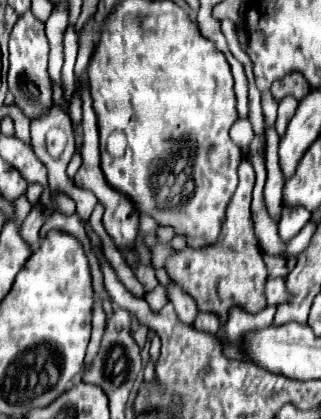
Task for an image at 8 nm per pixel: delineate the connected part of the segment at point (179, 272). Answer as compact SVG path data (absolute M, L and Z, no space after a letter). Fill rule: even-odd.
M248 160L240 162L238 178L240 178L240 184L226 208L226 218L222 224L220 240L204 248L186 248L184 252L180 250L166 260L166 270L170 278L198 302L200 310L212 310L220 314L222 324L226 320L228 308L234 304L242 306L248 312L258 312L266 306L266 298L264 298L266 266L260 258L258 240L254 236L254 228L250 220L254 168L252 164L248 164Z

